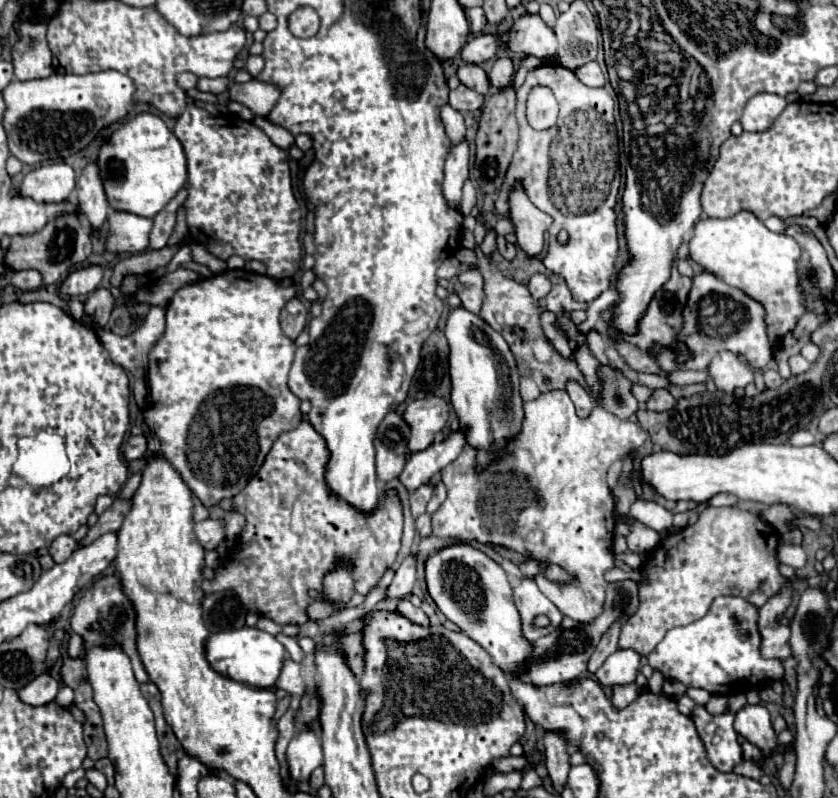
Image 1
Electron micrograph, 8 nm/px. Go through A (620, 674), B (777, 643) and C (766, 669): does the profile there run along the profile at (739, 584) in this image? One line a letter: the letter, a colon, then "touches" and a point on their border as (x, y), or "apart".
A: touches (632, 650)
B: touches (774, 595)
C: touches (709, 609)

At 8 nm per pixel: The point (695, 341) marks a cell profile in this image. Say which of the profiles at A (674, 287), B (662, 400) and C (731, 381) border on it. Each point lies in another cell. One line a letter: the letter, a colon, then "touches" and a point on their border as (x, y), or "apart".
A: touches (681, 310)
B: apart
C: touches (718, 353)

